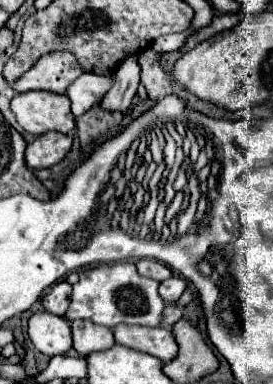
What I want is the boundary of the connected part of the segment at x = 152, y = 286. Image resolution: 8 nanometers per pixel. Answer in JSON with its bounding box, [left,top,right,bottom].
[65,261,165,327]

